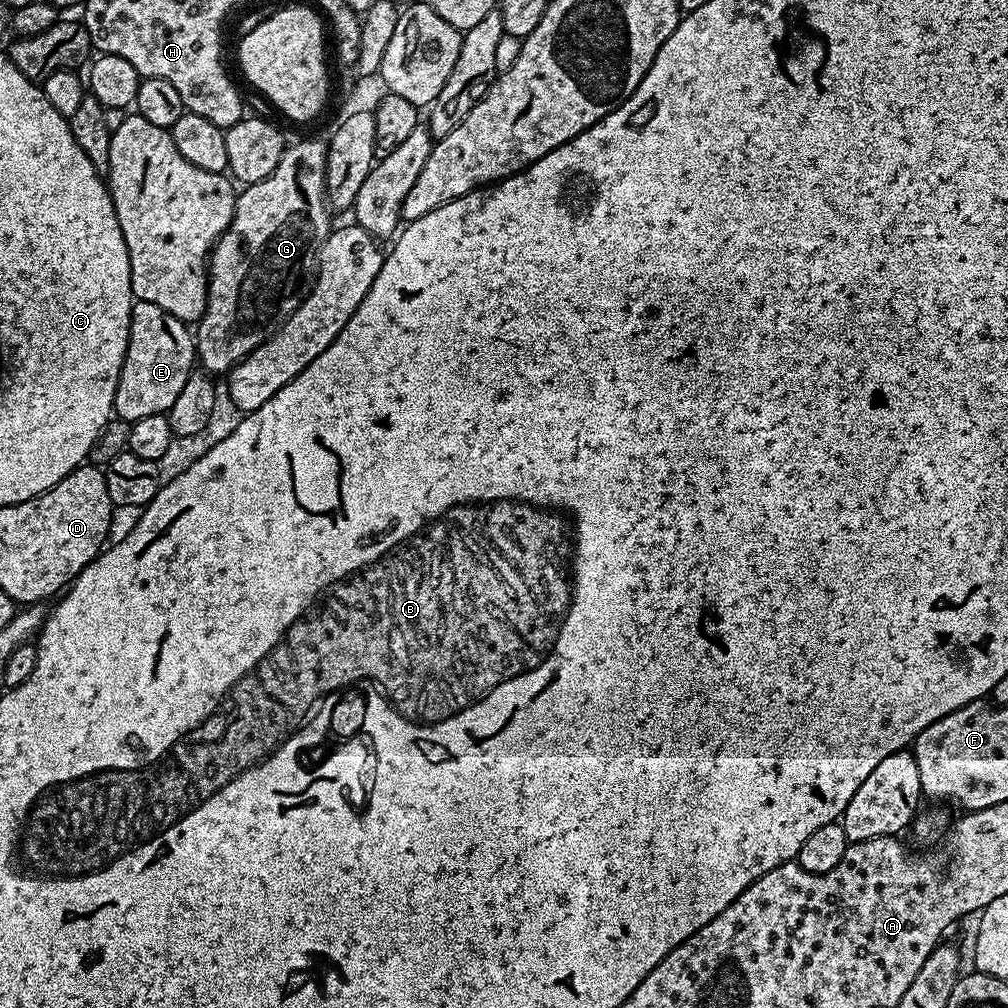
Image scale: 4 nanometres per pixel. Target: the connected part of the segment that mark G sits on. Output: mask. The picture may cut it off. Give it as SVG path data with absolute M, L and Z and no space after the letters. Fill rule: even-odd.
M323 139L289 143L272 173L262 178L262 182L239 189L230 226L212 248L206 310L194 328L198 364L203 371L209 374L231 372L239 360L245 360L259 344L269 340L300 304L302 296L296 291L317 267L320 248L334 227L324 190L327 153L328 145Z

